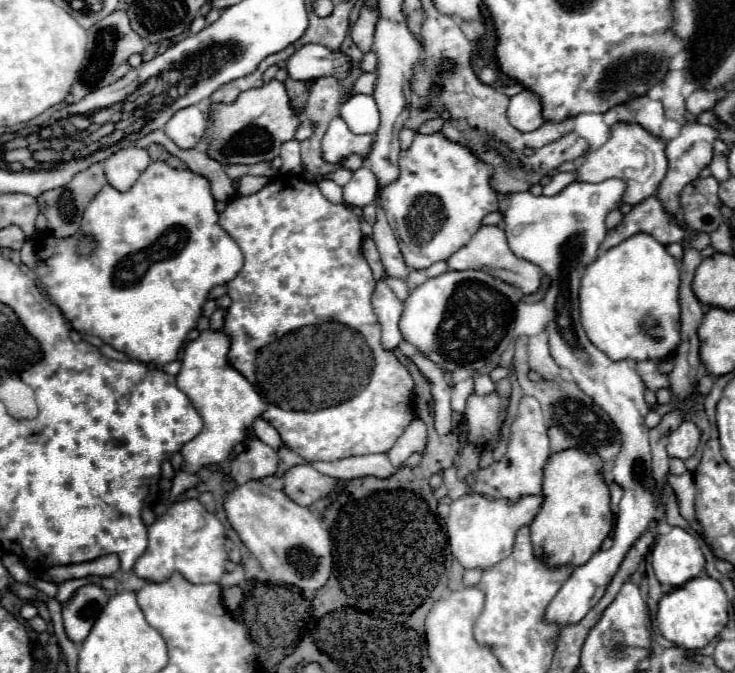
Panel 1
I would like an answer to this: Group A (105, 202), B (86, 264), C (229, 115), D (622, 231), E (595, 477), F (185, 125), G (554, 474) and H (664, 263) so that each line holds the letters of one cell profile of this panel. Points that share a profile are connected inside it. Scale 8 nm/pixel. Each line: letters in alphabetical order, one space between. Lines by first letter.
A B
C
D
E G
F
H

